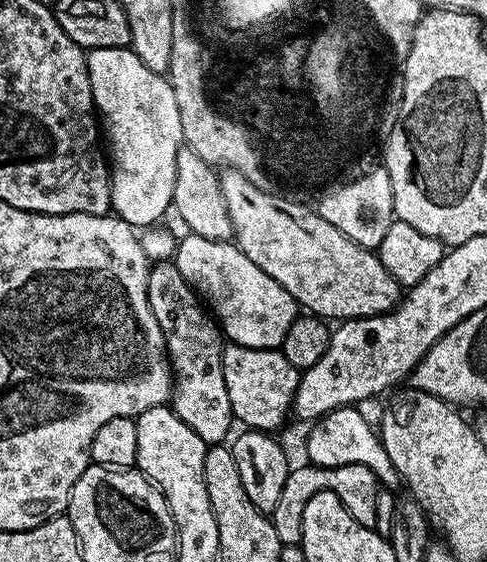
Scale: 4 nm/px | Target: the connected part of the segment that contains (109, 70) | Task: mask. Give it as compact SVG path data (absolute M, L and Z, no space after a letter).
M93 47L87 56L92 106L102 124L102 135L110 156L112 211L134 228L153 226L161 220L166 207L172 203L178 149L184 143L182 117L178 117L174 89L163 74L151 72L128 47Z

